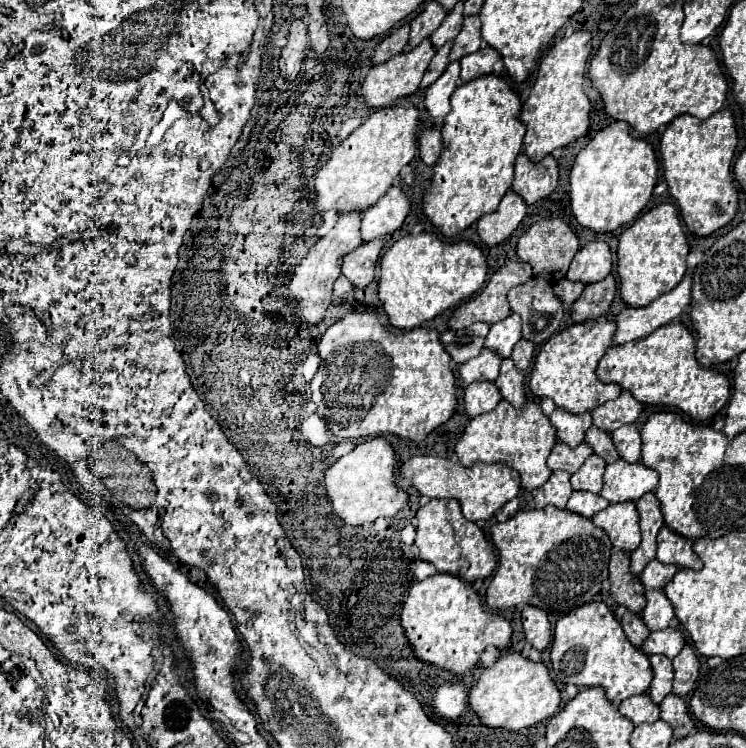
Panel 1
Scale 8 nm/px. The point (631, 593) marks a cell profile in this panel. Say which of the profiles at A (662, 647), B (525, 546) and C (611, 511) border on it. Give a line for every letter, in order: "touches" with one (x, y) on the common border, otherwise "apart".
A: apart
B: touches (607, 564)
C: touches (621, 550)

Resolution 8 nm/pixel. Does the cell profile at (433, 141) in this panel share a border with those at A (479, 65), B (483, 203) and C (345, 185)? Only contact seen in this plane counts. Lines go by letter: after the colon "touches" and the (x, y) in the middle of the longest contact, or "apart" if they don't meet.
A: apart
B: touches (442, 145)
C: touches (416, 142)

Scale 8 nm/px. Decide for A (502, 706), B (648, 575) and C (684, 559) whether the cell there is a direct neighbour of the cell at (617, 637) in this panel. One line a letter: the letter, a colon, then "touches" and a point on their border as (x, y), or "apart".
A: touches (551, 675)
B: apart
C: apart

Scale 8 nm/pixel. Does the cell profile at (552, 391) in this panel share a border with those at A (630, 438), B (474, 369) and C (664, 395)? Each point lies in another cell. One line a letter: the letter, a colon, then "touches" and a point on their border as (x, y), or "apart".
A: apart
B: apart
C: touches (597, 367)

